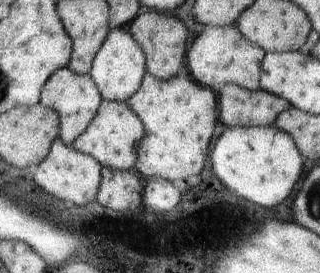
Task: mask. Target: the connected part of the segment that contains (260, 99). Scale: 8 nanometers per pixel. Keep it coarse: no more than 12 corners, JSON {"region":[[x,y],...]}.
{"region":[[225,84],[218,119],[229,127],[274,126],[290,103]]}

